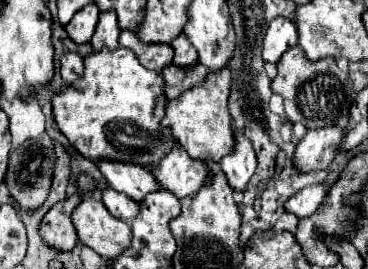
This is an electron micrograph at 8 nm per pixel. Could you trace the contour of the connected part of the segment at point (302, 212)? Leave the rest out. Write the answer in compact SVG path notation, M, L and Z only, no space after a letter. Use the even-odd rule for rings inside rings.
M323 185L305 187L285 203L285 211L295 213L299 219L309 217L321 205L321 201L325 199L325 193L327 193L327 187L323 187Z

